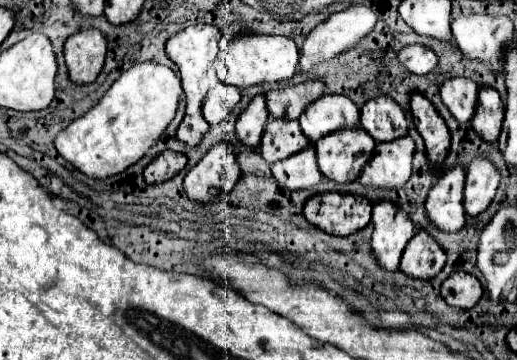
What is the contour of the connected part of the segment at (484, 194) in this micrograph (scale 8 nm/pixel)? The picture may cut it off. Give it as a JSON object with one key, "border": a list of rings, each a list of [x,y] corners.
{"border":[[[473,158],[467,166],[467,180],[465,180],[465,212],[471,216],[481,214],[489,202],[493,200],[501,182],[501,172],[489,158]]]}

